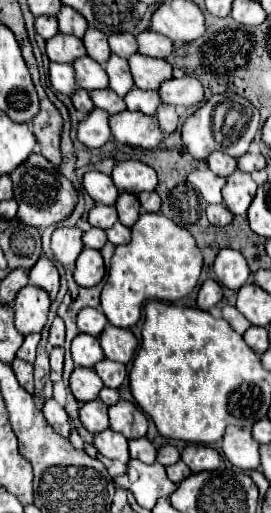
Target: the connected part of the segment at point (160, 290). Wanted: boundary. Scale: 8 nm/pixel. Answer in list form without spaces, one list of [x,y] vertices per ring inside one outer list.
[[[140,214],[138,222],[132,226],[132,240],[126,246],[116,246],[110,260],[108,280],[102,288],[102,310],[118,328],[130,328],[140,320],[142,304],[146,300],[176,302],[190,294],[198,284],[202,270],[202,252],[188,230],[176,226],[164,214]]]

